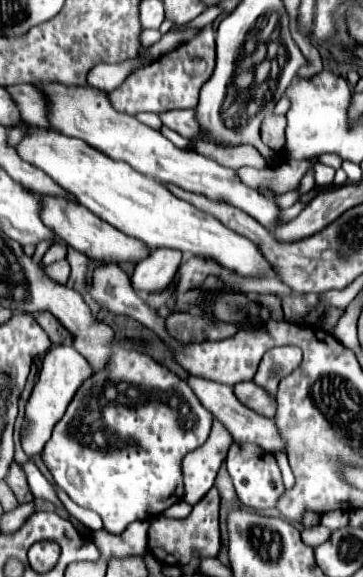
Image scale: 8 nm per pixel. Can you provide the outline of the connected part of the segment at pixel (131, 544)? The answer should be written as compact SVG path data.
M137 521L127 527L125 533L121 535L111 535L107 531L99 531L93 535L93 541L101 553L101 561L111 561L111 559L125 559L125 557L135 557L147 553L147 521Z

